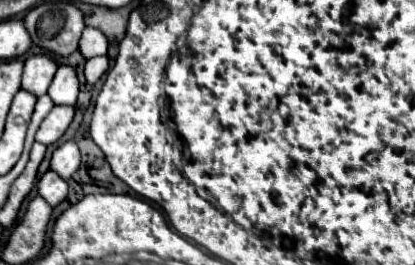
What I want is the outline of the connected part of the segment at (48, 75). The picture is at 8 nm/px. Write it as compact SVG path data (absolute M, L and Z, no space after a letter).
M41 53L41 55L33 55L25 61L25 67L23 67L23 89L27 91L33 91L37 97L45 95L47 93L47 87L53 79L57 71L57 63L51 55L47 53Z

